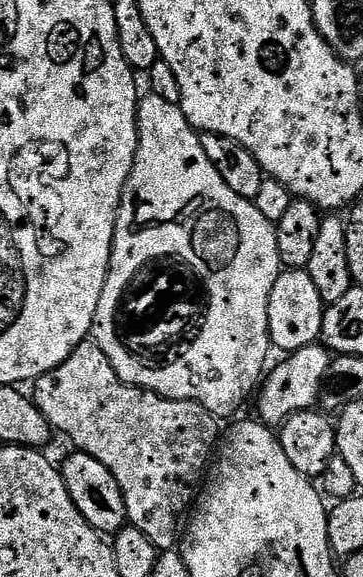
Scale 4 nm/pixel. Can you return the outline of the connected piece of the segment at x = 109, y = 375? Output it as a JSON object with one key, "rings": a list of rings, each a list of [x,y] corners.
{"rings":[[[91,341],[80,343],[67,357],[67,361],[63,361],[63,365],[39,376],[32,387],[31,398],[43,417],[47,417],[54,432],[61,434],[62,431],[74,443],[72,446],[76,450],[85,451],[95,457],[95,461],[103,461],[103,465],[111,469],[111,477],[115,477],[115,481],[119,481],[119,489],[123,489],[129,523],[135,529],[147,533],[158,552],[174,550],[180,544],[199,488],[206,478],[211,456],[219,443],[217,416],[198,403],[159,397],[153,391],[135,389],[119,381],[103,349]]]}

